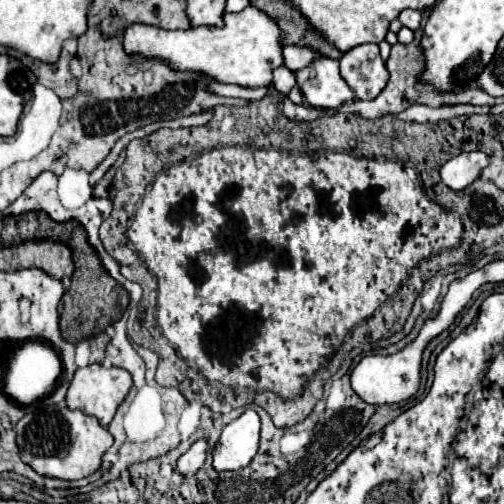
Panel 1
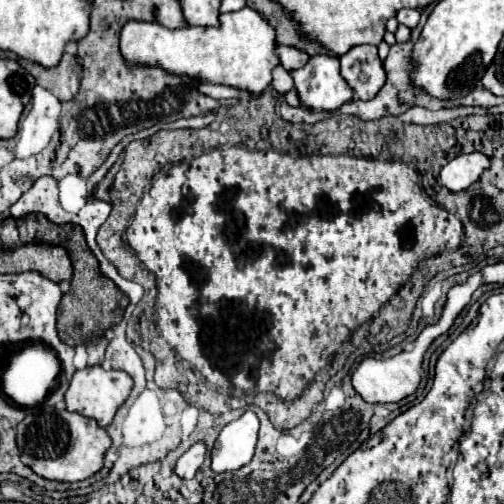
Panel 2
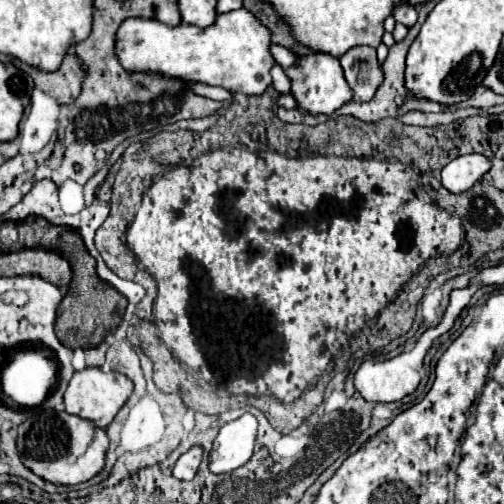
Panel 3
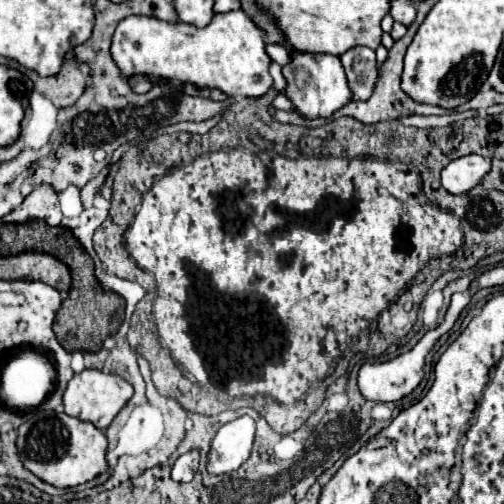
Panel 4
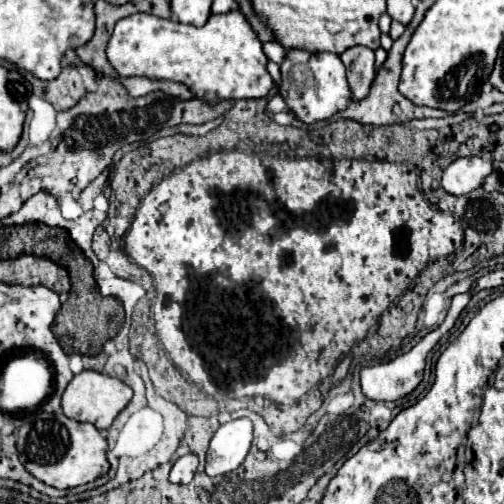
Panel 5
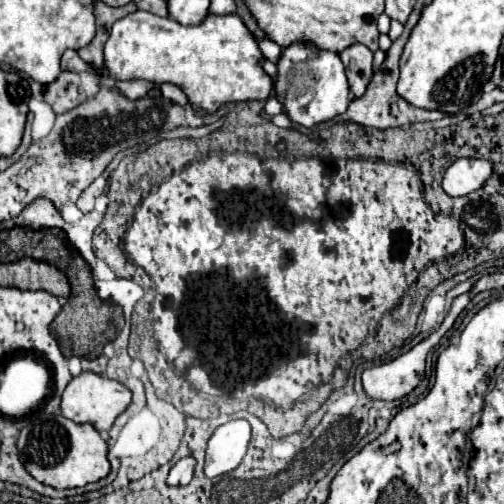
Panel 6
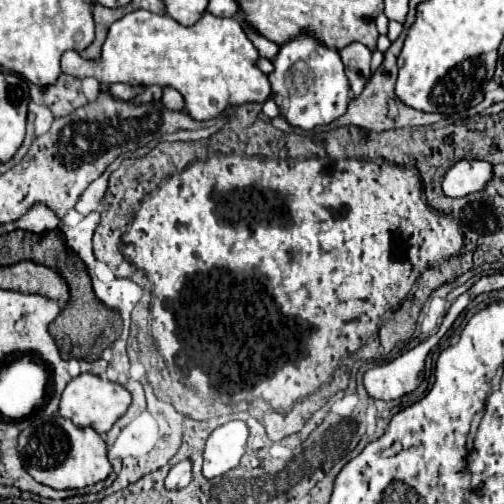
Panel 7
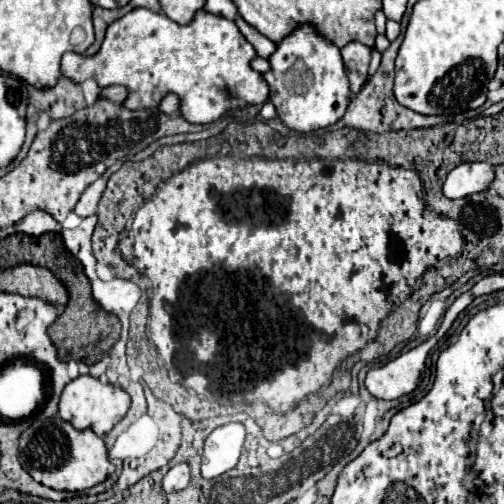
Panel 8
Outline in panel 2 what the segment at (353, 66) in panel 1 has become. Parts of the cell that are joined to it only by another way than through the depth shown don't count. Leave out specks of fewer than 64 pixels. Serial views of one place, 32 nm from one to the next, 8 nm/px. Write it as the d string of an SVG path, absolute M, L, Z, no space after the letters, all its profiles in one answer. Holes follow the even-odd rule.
M356 46L340 56L340 64L342 76L358 100L372 100L372 96L376 96L376 92L384 86L386 72L376 46Z

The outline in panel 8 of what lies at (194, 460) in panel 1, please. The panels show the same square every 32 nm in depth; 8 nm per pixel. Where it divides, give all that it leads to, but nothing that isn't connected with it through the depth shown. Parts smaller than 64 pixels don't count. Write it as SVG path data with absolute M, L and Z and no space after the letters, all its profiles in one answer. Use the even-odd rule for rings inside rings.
M176 464L168 470L168 474L162 478L162 490L164 492L178 492L184 490L190 482L190 468L188 464Z

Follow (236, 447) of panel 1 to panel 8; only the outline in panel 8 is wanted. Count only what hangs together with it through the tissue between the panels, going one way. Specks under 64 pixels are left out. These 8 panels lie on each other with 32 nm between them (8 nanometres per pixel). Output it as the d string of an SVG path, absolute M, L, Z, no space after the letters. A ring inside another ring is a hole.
M238 422L218 426L216 430L210 432L210 436L204 442L204 452L202 452L202 478L204 480L212 480L232 470L238 464L244 436L246 436L246 430Z

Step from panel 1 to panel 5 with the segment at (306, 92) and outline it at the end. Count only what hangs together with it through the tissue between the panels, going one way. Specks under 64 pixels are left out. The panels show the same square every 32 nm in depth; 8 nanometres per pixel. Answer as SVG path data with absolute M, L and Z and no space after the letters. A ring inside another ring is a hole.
M290 48L286 52L284 62L280 64L280 72L282 82L278 86L278 94L286 100L288 110L294 114L294 118L298 118L304 124L328 120L336 112L342 112L352 100L344 64L332 52L308 52L300 48Z

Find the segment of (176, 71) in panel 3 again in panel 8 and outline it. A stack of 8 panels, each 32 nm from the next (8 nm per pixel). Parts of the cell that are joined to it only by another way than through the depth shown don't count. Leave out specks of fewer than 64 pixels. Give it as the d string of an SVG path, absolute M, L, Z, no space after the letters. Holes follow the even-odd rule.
M134 8L120 20L112 22L106 28L106 38L102 42L102 48L94 56L84 54L74 54L66 52L62 56L62 76L70 78L72 82L80 84L88 78L94 78L100 88L106 86L124 86L128 90L126 100L122 102L124 108L128 110L154 110L158 108L160 100L166 94L176 94L180 98L180 116L188 120L190 124L210 124L222 118L230 110L240 110L252 104L264 104L268 100L268 86L264 80L260 80L260 72L254 72L250 68L250 60L256 56L254 48L244 40L240 34L238 26L234 20L222 18L222 16L212 16L208 12L196 12L190 24L176 24L168 20L168 16L146 10L146 8Z

